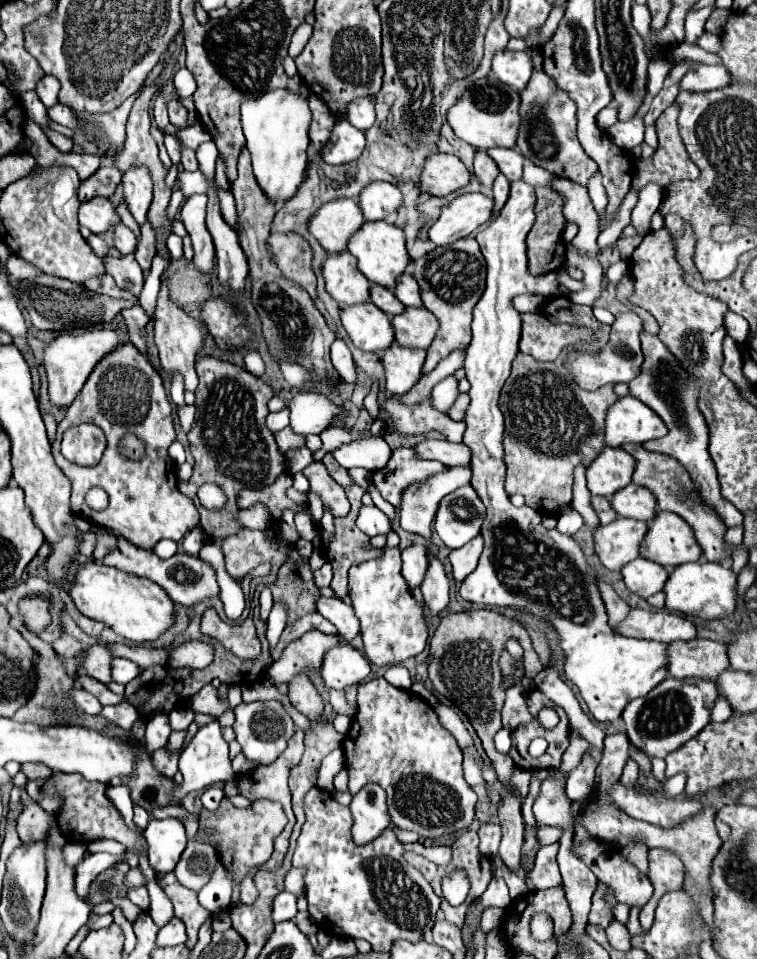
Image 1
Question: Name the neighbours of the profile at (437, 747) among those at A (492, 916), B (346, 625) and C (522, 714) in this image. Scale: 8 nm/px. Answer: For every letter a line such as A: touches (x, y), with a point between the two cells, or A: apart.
A: apart
B: apart
C: apart

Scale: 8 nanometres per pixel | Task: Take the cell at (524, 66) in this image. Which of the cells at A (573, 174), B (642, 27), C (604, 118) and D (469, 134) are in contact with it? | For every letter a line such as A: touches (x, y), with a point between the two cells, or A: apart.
A: touches (529, 81)
B: apart
C: apart
D: touches (505, 83)

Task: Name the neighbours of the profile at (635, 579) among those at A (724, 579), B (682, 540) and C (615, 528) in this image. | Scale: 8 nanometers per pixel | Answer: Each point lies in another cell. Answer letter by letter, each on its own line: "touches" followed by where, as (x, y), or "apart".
A: touches (666, 580)
B: touches (655, 562)
C: touches (629, 562)

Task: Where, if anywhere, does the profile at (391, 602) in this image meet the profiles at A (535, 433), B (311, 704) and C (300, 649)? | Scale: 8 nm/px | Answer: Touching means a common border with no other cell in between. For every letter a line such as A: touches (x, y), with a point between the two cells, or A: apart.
A: apart
B: apart
C: apart

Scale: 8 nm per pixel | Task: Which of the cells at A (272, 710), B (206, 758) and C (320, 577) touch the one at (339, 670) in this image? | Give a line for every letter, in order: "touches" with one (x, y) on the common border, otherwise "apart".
A: apart
B: apart
C: apart

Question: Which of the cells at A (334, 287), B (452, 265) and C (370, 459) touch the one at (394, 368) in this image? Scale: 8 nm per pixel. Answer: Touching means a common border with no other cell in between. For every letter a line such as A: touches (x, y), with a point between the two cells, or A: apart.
A: apart
B: touches (424, 362)
C: apart

